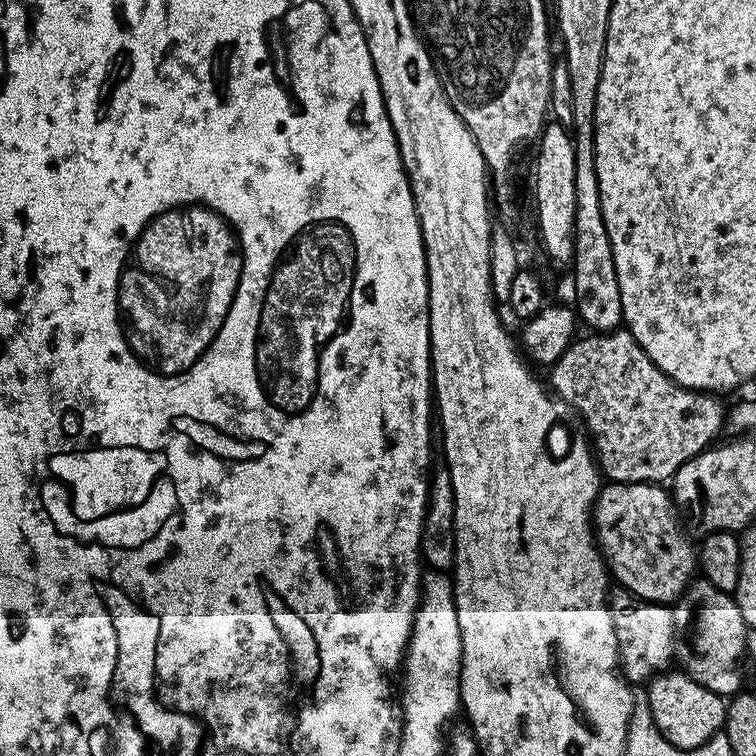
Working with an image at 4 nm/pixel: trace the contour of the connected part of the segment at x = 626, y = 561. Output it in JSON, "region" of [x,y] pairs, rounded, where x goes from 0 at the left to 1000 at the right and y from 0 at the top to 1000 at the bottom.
{"region":[[[804,638],[795,644],[786,668],[786,704],[791,710],[791,724],[807,753],[808,761],[820,766],[820,772],[852,796],[888,800],[889,794],[903,790],[917,771],[915,755],[923,751],[923,730],[905,710],[889,661],[872,639],[816,640]]]}

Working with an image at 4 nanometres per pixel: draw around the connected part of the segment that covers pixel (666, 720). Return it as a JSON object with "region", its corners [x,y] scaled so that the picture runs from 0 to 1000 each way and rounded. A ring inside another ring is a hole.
{"region":[[[885,886],[864,894],[856,906],[854,930],[862,942],[868,963],[892,987],[898,989],[927,989],[942,974],[958,962],[959,922],[942,915],[917,899],[909,888]]]}

